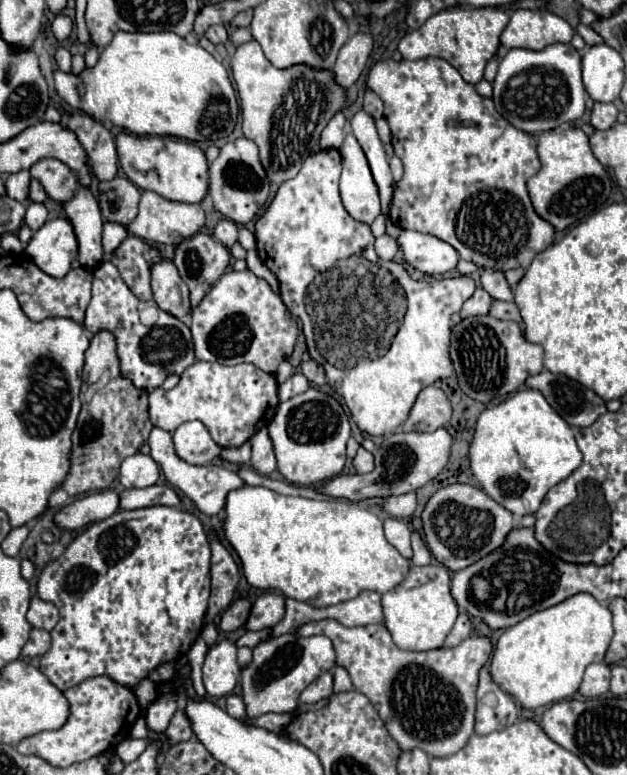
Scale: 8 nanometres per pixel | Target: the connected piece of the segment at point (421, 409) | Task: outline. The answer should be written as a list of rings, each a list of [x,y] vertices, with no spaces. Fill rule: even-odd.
[[[429,385],[421,389],[417,401],[409,413],[409,419],[403,423],[403,431],[435,431],[451,419],[451,403],[447,395],[437,387]]]

